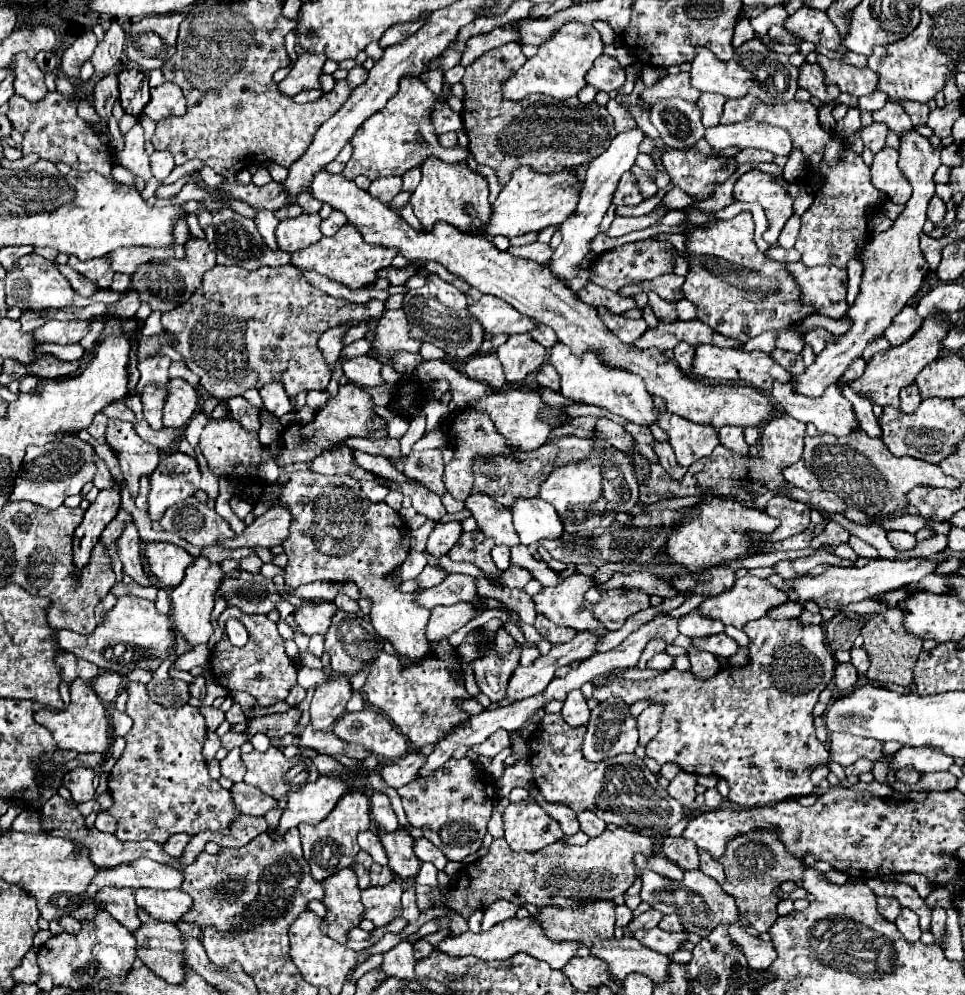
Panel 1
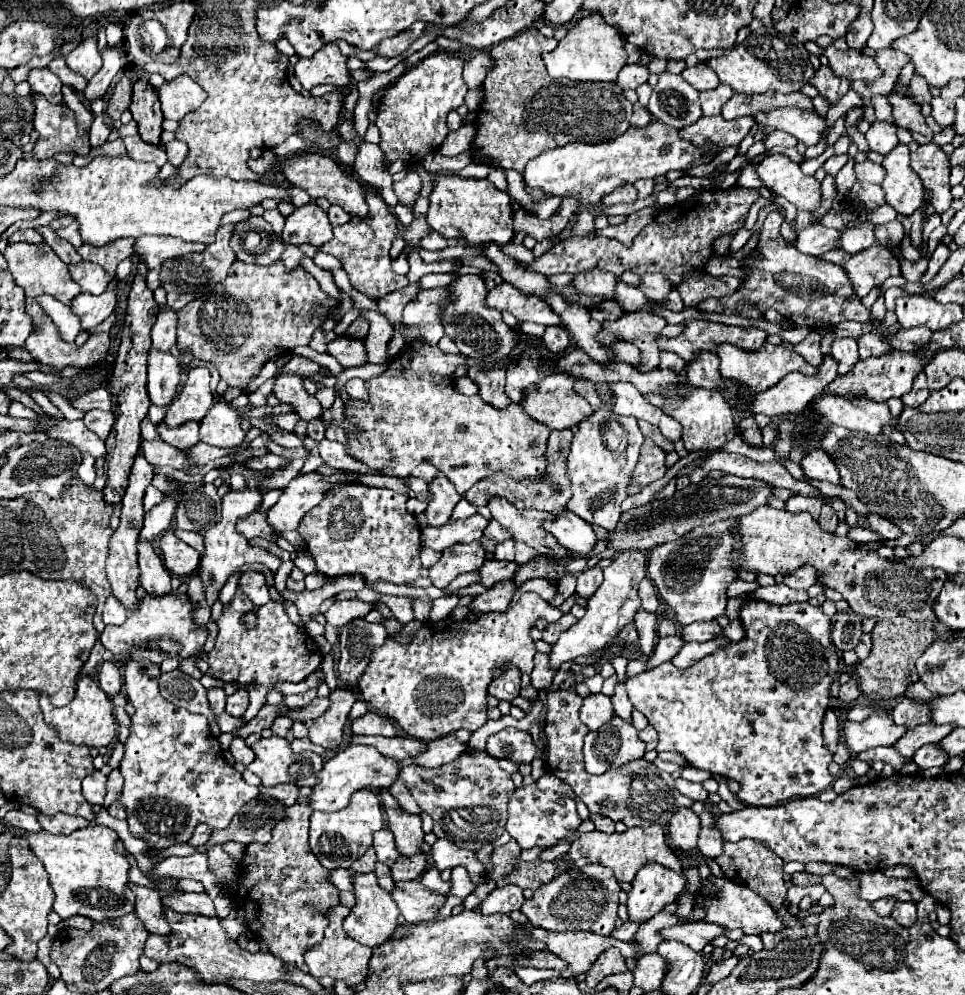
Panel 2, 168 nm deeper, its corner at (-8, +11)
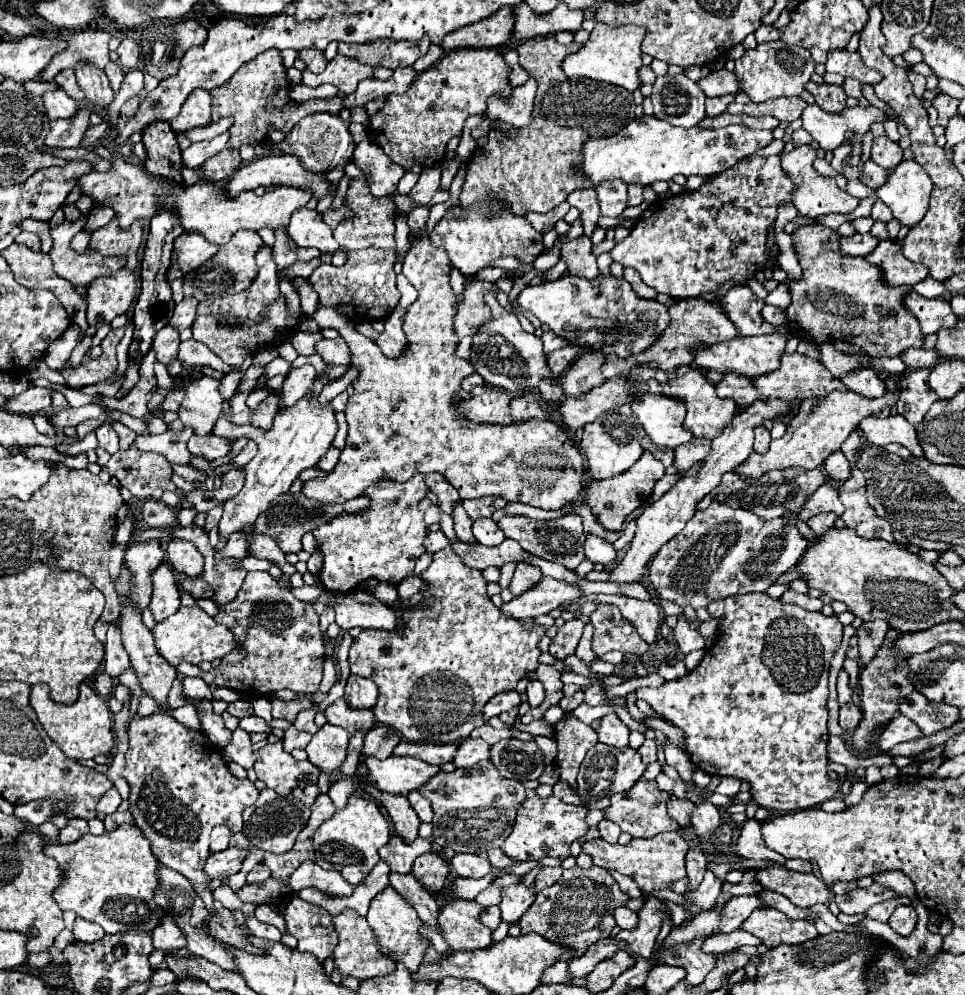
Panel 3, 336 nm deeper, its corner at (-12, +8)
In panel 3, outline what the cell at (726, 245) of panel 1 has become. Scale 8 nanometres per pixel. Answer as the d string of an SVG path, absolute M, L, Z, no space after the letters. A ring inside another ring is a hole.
M824 225L802 227L792 235L792 245L796 247L796 255L802 265L802 281L788 281L792 303L786 309L788 327L792 335L810 343L832 343L846 341L850 345L862 347L868 357L898 357L906 349L920 349L924 345L924 335L920 331L918 319L904 307L904 297L912 291L912 287L886 287L882 271L878 265L868 263L864 257L850 257L840 253L842 235Z

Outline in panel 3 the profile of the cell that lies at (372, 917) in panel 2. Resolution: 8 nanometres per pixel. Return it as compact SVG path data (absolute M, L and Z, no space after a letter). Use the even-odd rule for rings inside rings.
M386 887L384 891L380 891L374 901L370 903L370 911L366 915L376 939L378 939L378 945L382 949L382 953L386 955L392 955L394 961L398 963L404 963L408 967L408 971L416 973L420 963L424 961L424 955L426 955L426 949L430 945L430 939L422 935L422 927L424 923L420 921L420 917L416 915L414 907L404 899L400 897L392 887Z

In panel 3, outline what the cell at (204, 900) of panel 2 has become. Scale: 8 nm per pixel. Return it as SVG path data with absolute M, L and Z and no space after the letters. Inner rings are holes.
M220 901L214 903L216 907L216 915L210 917L210 929L212 929L212 935L222 939L224 943L232 945L232 947L240 947L244 951L250 951L254 955L262 955L264 951L262 949L256 949L250 945L248 937L250 937L250 929L242 929L238 927L236 919L234 919L234 913L230 909L226 909Z

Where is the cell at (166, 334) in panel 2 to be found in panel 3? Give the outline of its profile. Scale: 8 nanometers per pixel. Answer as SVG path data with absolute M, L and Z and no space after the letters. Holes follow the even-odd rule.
M184 297L176 309L174 309L174 315L170 319L170 325L172 327L178 327L178 331L186 329L186 327L192 327L194 319L196 319L196 307L198 307L198 299L194 297Z

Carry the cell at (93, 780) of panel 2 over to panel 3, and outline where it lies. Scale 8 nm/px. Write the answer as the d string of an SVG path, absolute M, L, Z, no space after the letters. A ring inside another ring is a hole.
M110 789L100 801L98 801L98 811L100 813L104 813L104 815L112 815L118 807L120 807L120 803L122 803L122 797L120 797L120 793L116 791L116 789Z

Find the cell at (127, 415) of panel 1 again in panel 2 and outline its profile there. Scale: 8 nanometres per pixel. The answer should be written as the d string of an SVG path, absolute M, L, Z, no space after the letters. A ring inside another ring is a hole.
M100 386L96 390L90 390L90 392L82 394L82 396L78 396L72 404L74 404L74 408L88 412L88 410L94 410L94 408L98 408L98 410L112 410L114 408L112 402L116 402L112 392L106 394L104 386Z

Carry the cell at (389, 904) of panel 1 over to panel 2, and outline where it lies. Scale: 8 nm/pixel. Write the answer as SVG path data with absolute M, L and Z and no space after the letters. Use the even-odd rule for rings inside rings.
M410 880L396 884L396 888L390 892L396 906L400 908L400 914L406 918L406 922L428 922L436 916L438 908L446 902L444 896L430 892L420 884L420 880Z

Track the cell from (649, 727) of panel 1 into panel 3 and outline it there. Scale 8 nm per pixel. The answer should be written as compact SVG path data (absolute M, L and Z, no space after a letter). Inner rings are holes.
M646 739L644 745L638 749L638 753L642 755L642 761L644 761L646 765L652 763L652 761L656 761L656 743L650 741L650 739Z

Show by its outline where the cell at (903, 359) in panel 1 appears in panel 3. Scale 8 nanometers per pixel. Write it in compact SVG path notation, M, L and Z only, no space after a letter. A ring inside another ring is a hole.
M832 391L810 411L810 403L802 403L800 411L790 419L786 435L782 439L776 439L770 443L770 449L760 455L760 453L750 453L746 463L738 465L734 471L744 477L744 479L758 479L764 473L772 469L788 469L788 467L802 467L802 469L816 469L820 467L826 457L834 451L840 449L844 439L860 425L860 421L872 413L878 413L884 405L892 405L898 399L898 391L894 395L886 395L882 399L862 399L860 395L852 391Z

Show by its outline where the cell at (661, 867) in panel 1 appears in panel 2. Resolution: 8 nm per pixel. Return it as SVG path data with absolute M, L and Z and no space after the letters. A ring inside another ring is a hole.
M646 862L628 892L628 914L634 922L644 922L658 914L664 904L674 902L676 894L682 892L686 884L684 870L670 870L658 862Z

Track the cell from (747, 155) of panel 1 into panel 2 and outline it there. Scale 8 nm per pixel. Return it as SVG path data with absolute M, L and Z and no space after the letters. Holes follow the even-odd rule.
M772 130L772 132L766 132L766 136L764 136L764 146L766 148L774 148L774 146L784 146L784 148L794 148L796 146L796 140L790 136L790 134L786 134L786 132L782 132L782 130Z

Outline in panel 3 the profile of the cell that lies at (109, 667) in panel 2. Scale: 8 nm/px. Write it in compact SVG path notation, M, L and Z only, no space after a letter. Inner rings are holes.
M100 673L96 677L96 683L94 683L96 691L102 695L102 697L108 697L112 691L114 691L114 681L110 677L106 677L106 673Z

